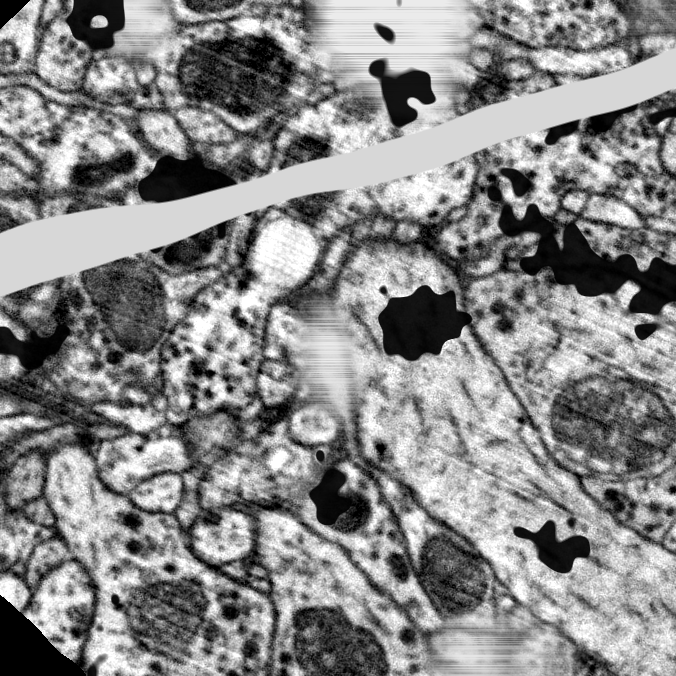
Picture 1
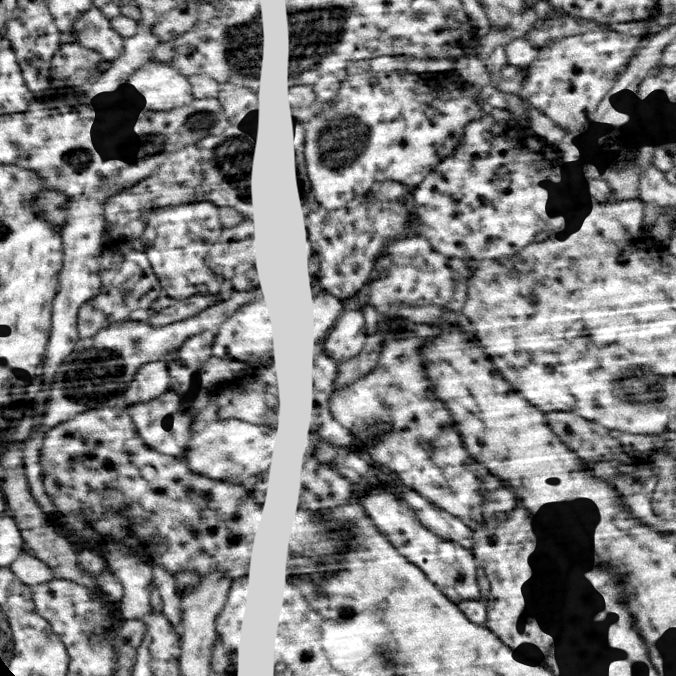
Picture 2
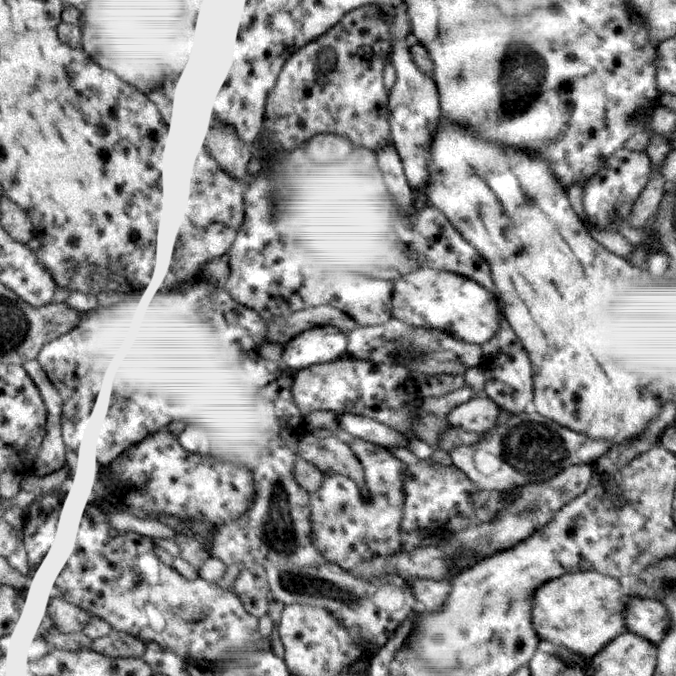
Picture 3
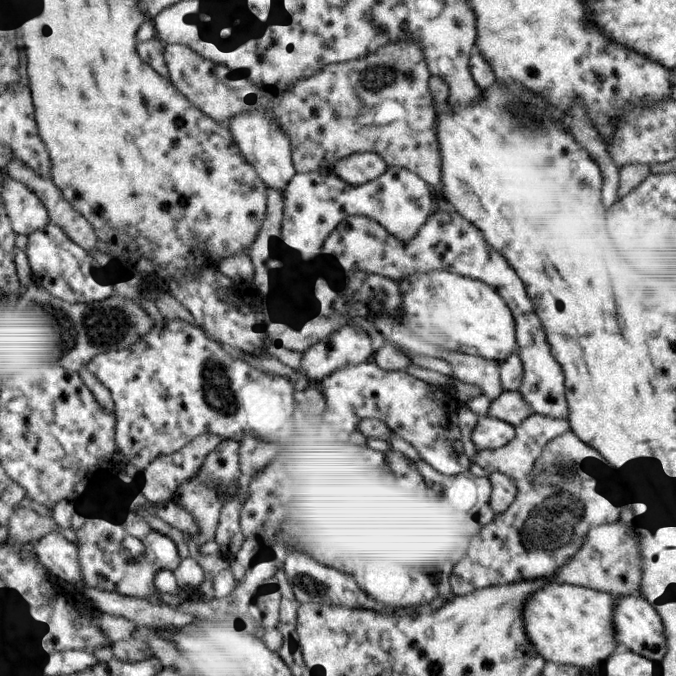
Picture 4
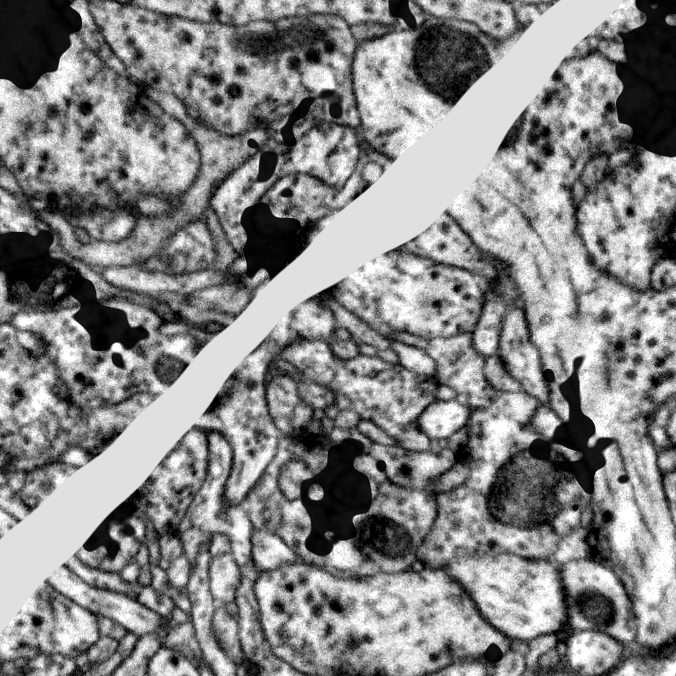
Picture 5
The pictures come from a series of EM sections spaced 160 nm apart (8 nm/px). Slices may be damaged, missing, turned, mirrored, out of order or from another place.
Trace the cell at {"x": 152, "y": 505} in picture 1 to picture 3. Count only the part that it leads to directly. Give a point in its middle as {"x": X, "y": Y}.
{"x": 480, "y": 415}

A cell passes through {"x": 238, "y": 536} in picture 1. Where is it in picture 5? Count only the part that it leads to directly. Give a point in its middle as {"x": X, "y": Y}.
{"x": 396, "y": 292}

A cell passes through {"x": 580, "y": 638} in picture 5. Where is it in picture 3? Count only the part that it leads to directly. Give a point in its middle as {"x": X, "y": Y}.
{"x": 628, "y": 663}

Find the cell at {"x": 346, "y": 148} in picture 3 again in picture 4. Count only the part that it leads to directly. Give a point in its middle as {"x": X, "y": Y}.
{"x": 360, "y": 169}

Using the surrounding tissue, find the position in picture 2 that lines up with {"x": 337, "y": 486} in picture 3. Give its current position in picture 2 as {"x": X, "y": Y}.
{"x": 219, "y": 227}

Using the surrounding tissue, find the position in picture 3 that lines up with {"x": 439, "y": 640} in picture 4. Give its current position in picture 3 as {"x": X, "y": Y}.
{"x": 414, "y": 627}

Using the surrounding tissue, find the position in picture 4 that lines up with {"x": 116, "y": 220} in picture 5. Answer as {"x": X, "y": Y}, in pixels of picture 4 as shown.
{"x": 176, "y": 258}

